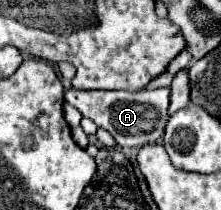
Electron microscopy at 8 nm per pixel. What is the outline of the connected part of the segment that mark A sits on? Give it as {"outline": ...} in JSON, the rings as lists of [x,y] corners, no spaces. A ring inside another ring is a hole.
{"outline":[[[160,87],[154,91],[78,91],[68,89],[64,93],[66,101],[74,105],[84,117],[92,119],[100,129],[106,129],[116,145],[120,147],[142,147],[148,143],[156,143],[166,129],[170,119],[168,105],[170,105],[170,87]]]}

